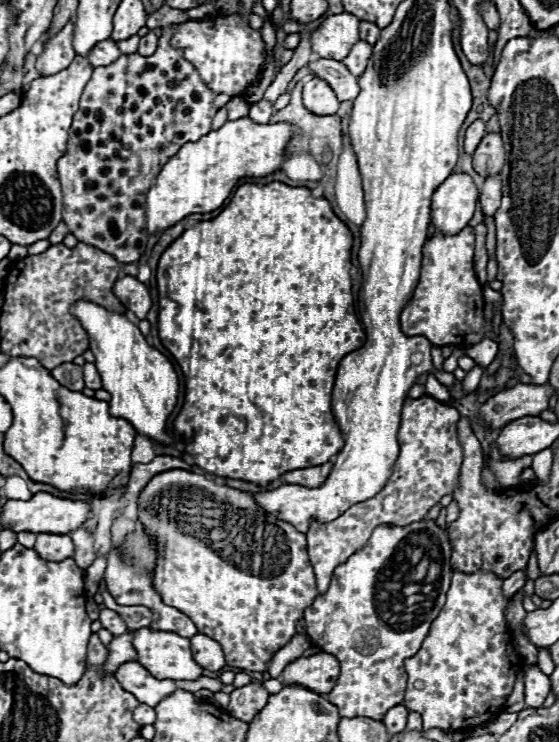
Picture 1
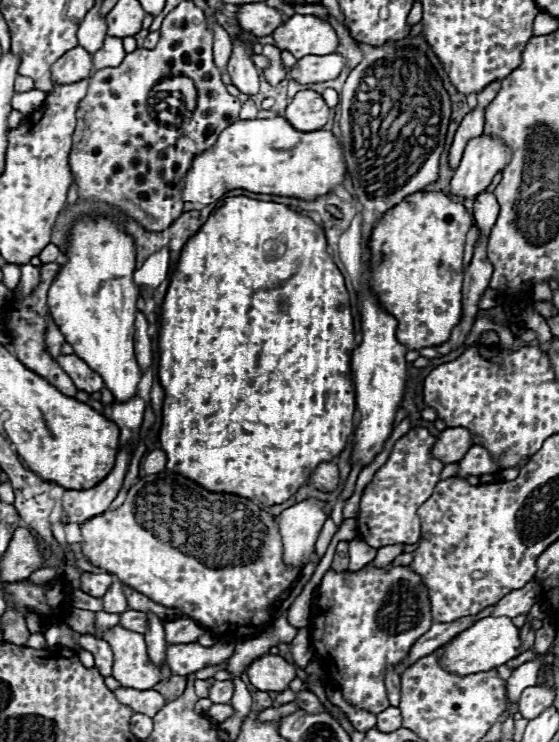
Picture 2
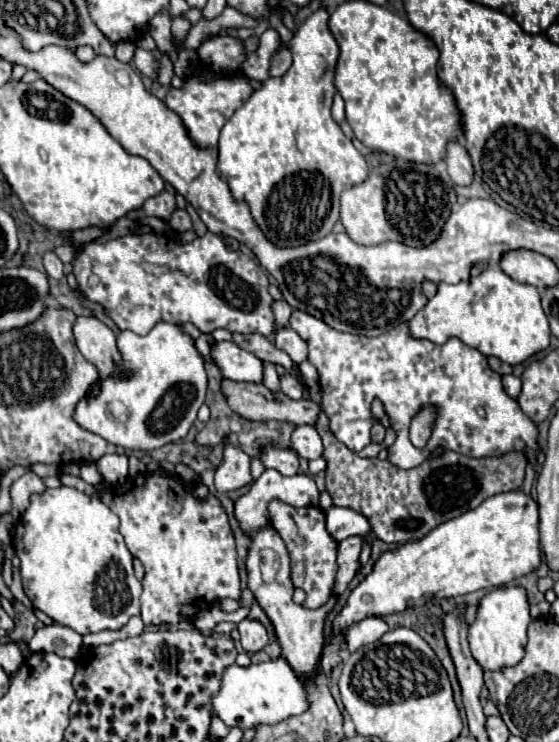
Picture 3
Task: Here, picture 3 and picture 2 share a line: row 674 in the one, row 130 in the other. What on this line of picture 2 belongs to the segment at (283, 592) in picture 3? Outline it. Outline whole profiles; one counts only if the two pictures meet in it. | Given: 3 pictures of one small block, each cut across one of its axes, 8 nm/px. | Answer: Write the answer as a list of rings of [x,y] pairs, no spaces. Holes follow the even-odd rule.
[[[300,90],[286,108],[286,120],[300,132],[320,130],[328,122],[330,108],[314,90]]]

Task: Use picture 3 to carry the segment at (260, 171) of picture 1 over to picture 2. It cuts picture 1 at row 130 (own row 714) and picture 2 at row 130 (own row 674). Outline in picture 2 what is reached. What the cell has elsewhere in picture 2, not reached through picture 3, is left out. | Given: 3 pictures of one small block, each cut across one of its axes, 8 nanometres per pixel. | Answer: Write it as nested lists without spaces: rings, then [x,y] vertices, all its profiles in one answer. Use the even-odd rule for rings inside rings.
[[[284,116],[262,118],[262,120],[236,120],[218,134],[218,140],[212,148],[194,156],[190,170],[182,178],[182,200],[214,204],[226,192],[236,188],[246,188],[254,194],[280,194],[280,196],[296,196],[302,200],[314,200],[316,196],[324,196],[326,192],[342,184],[344,176],[346,176],[346,164],[342,158],[342,150],[332,132],[326,130],[298,132]]]

